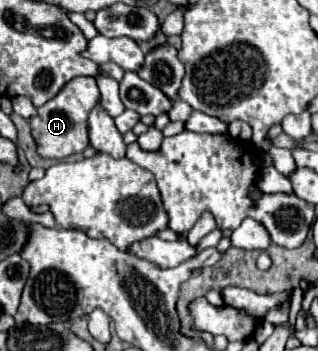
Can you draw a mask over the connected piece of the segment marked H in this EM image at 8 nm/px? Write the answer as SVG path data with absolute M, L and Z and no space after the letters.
M76 77L72 79L54 99L38 107L38 113L30 119L32 135L38 145L38 153L42 157L50 159L64 159L74 153L82 153L88 147L88 133L86 133L86 121L94 105L98 103L98 87L96 79L92 77Z

